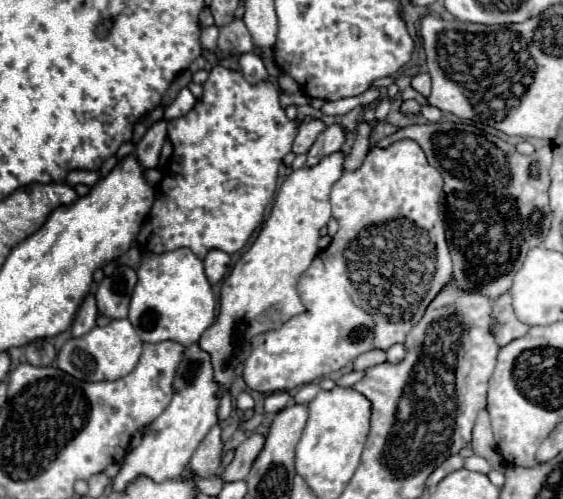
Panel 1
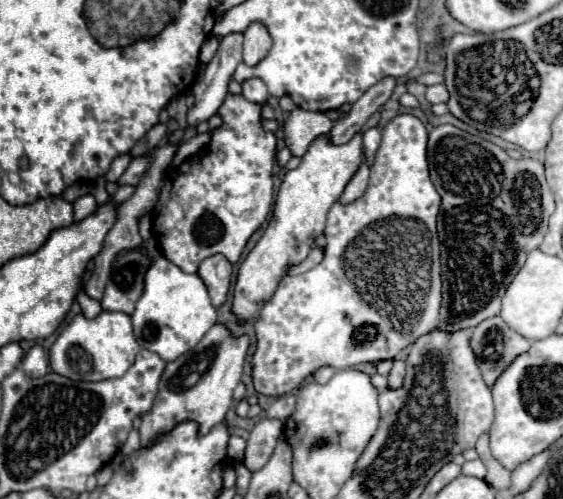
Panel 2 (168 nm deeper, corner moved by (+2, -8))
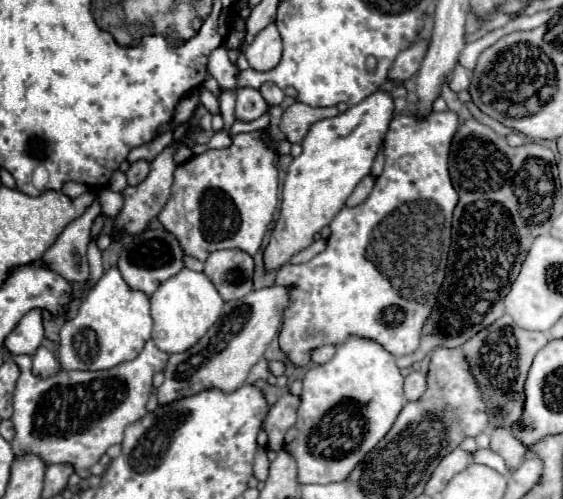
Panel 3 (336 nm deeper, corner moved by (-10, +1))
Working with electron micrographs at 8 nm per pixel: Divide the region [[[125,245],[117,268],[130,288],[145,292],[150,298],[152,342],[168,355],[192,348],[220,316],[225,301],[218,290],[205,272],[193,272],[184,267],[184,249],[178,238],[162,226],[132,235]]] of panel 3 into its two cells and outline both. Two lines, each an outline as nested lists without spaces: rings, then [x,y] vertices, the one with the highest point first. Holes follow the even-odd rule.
[[[162,226],[156,229],[147,228],[140,233],[132,235],[132,238],[124,246],[117,268],[122,278],[133,290],[145,292],[147,296],[154,294],[160,284],[176,276],[184,269],[184,249],[181,248],[178,238],[170,234]]]
[[[187,267],[160,284],[149,298],[153,321],[151,340],[168,355],[184,352],[196,345],[218,320],[225,304],[205,272],[193,272]]]

